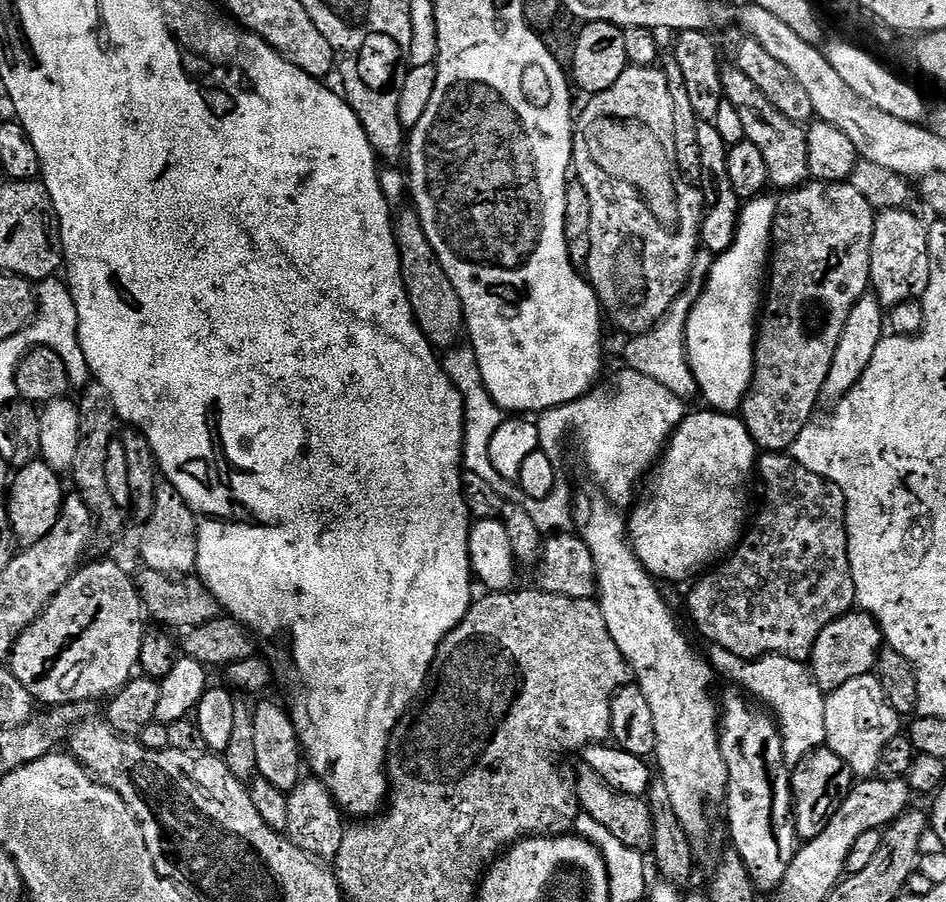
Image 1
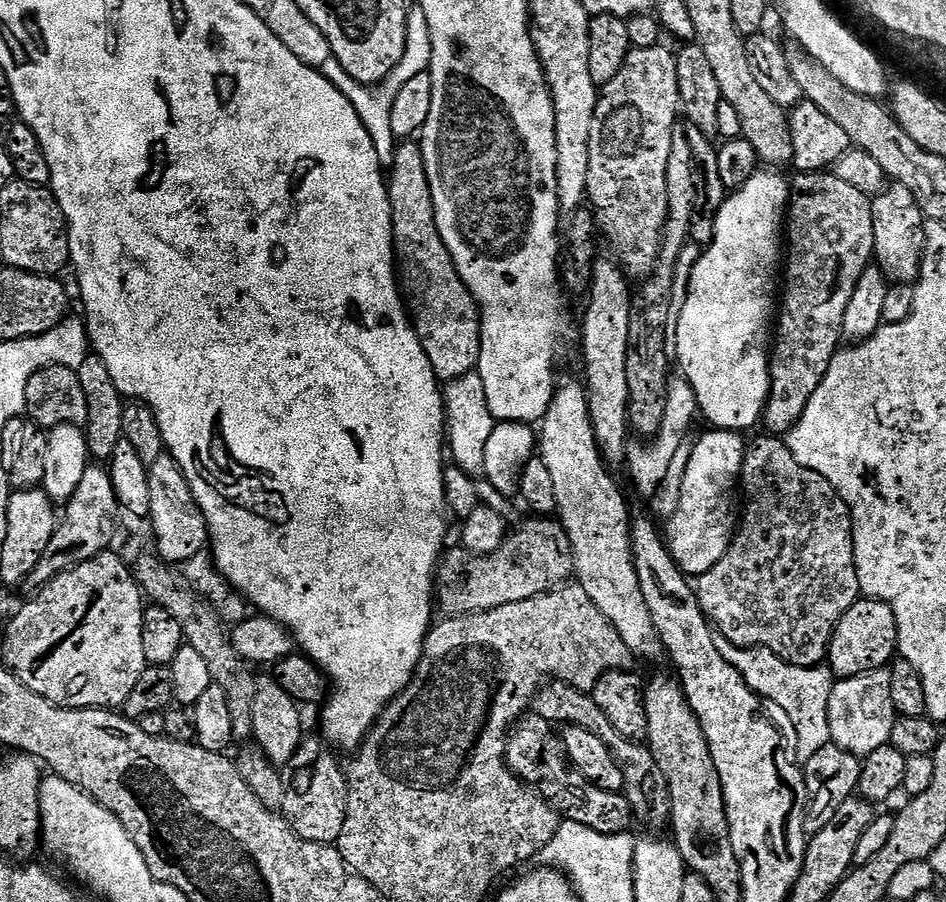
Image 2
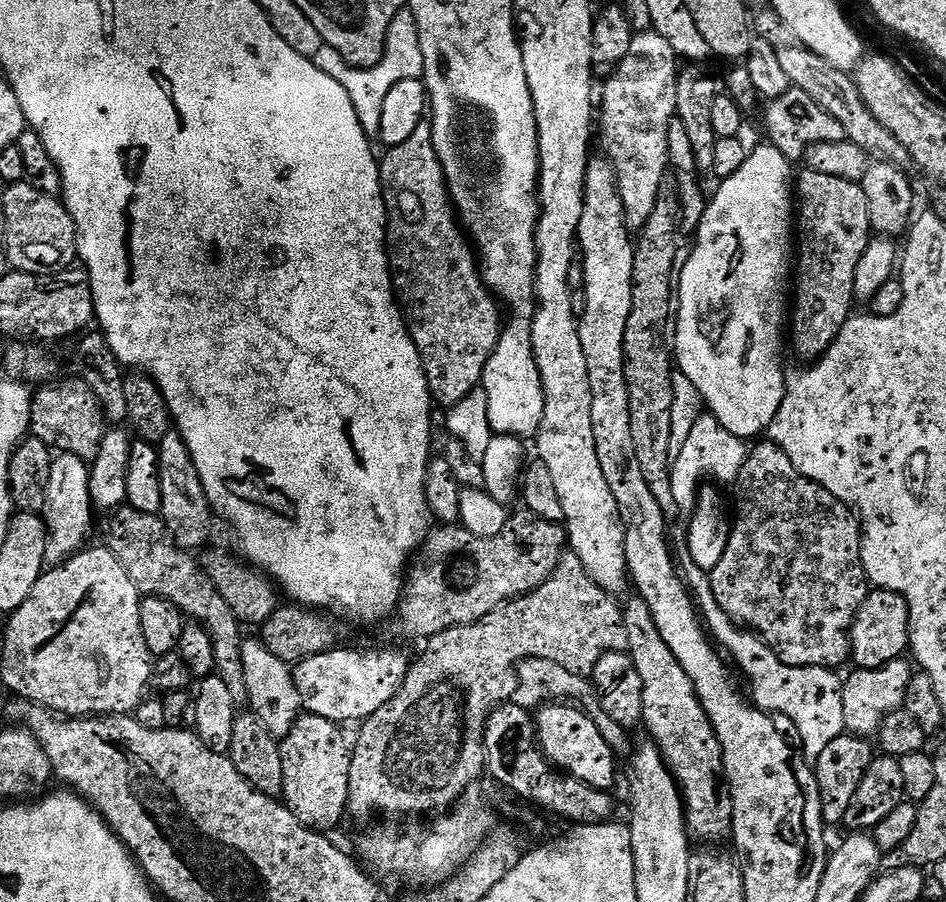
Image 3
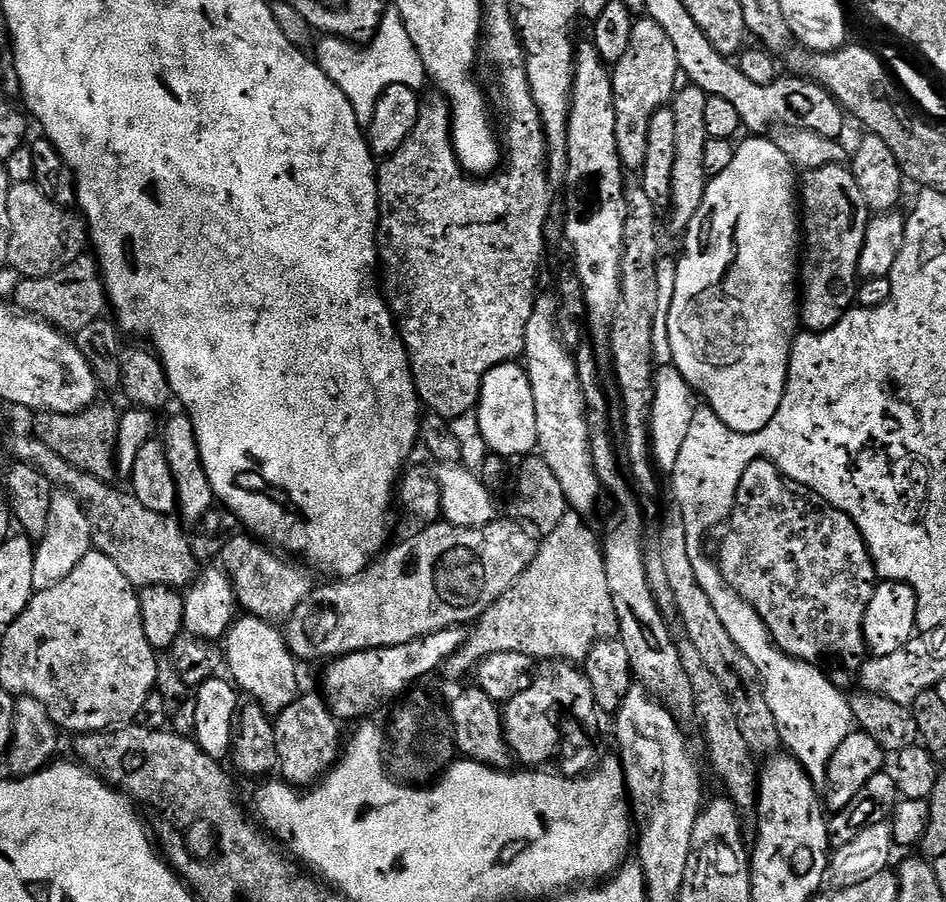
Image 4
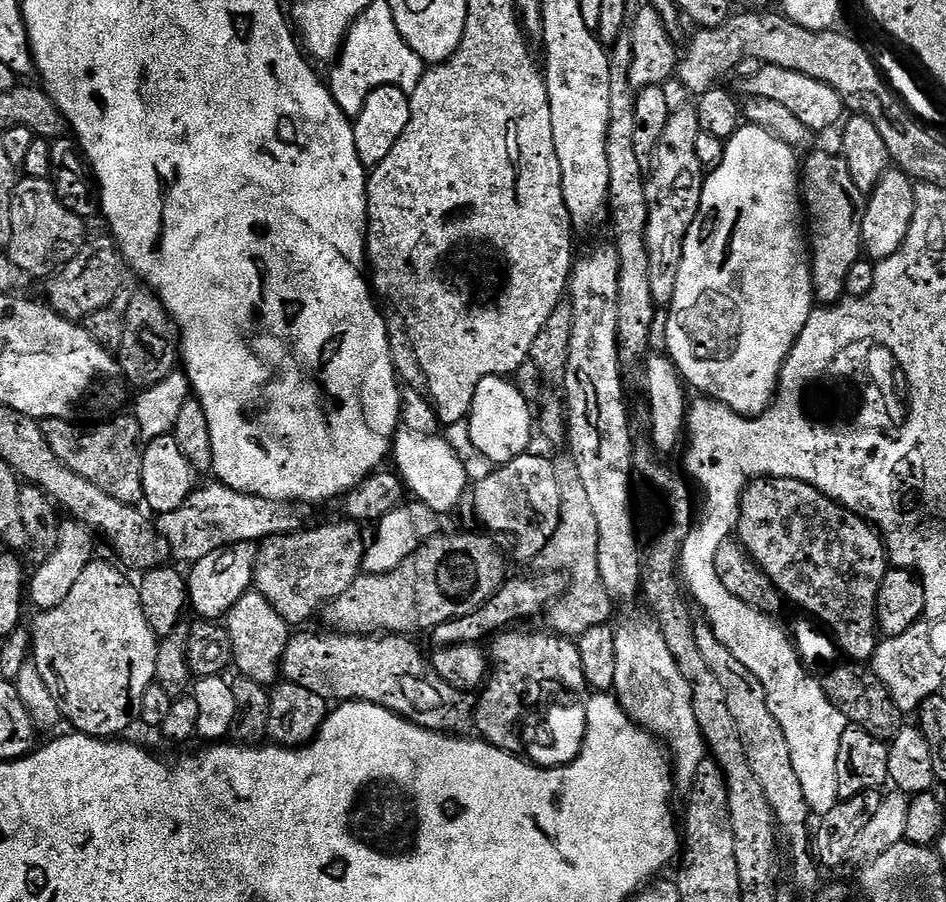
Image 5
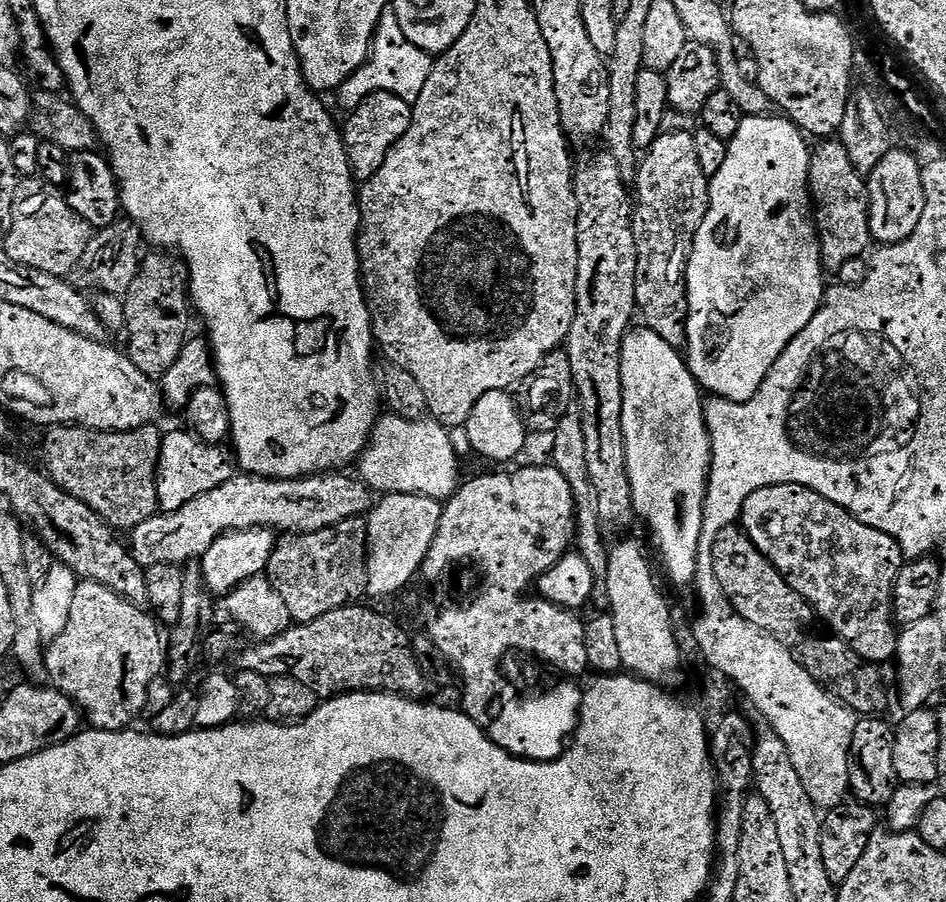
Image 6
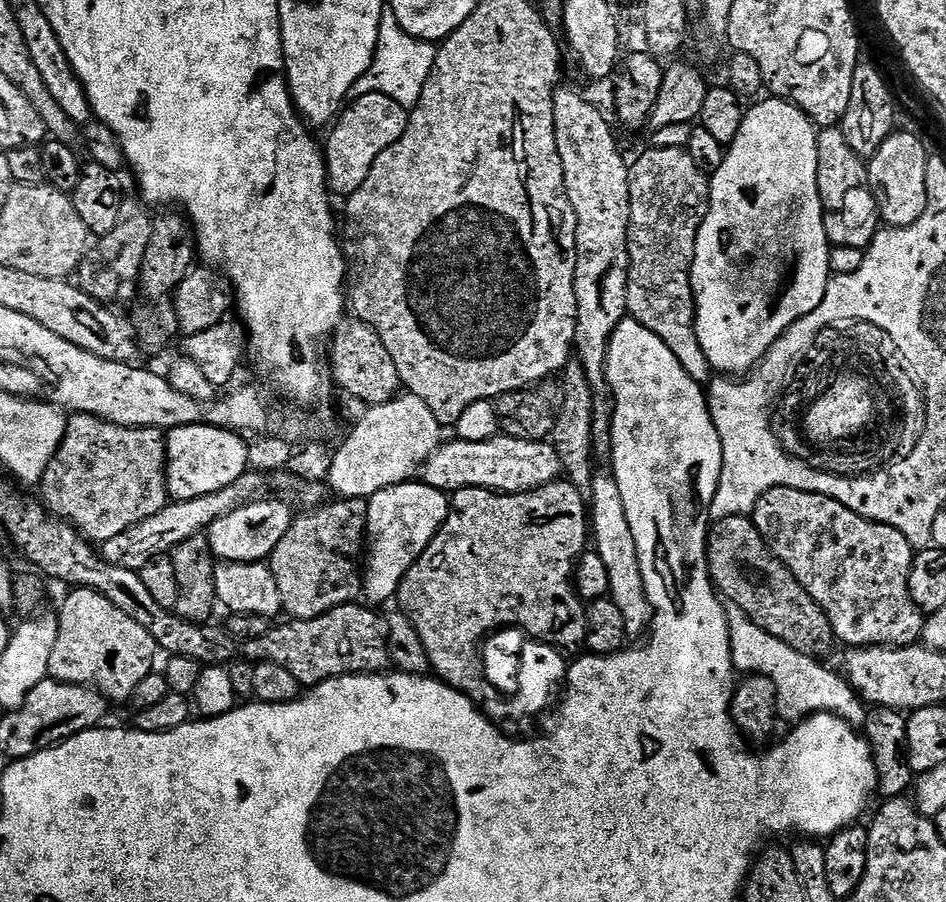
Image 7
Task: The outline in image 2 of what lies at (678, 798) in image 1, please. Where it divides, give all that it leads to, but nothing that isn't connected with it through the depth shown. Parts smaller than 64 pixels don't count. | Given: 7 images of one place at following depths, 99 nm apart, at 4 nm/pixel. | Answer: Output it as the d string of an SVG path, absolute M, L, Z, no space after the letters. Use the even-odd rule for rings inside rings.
M561 383L552 395L548 412L538 428L538 456L546 462L550 478L554 478L555 515L570 538L575 579L582 590L590 594L590 602L606 614L622 642L630 646L633 656L641 661L663 657L664 645L650 618L634 570L628 504L619 486L608 477L609 469L600 455L594 426L590 422L588 393L583 383Z

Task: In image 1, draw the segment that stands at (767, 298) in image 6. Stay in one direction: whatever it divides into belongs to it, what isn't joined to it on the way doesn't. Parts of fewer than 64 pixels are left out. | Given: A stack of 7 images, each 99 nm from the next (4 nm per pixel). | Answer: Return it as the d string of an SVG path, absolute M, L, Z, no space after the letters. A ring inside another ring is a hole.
M758 196L741 207L734 242L730 250L713 259L712 269L704 282L704 293L696 300L686 322L684 345L688 348L688 365L699 393L701 396L703 394L711 409L719 412L735 413L743 405L744 396L752 384L756 365L756 329L762 311L762 297L766 292L766 273L770 268L772 227L776 213L776 200L770 196Z

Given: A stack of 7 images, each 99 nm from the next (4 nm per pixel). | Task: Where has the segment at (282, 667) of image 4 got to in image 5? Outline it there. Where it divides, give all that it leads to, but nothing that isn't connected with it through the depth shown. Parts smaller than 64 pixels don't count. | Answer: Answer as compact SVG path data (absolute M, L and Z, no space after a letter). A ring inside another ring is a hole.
M249 590L229 610L226 627L232 643L235 671L256 683L275 685L282 672L284 651L290 639L290 626L284 621L282 614L278 614L278 610L274 610L274 606L270 606L270 602L266 602L260 592Z

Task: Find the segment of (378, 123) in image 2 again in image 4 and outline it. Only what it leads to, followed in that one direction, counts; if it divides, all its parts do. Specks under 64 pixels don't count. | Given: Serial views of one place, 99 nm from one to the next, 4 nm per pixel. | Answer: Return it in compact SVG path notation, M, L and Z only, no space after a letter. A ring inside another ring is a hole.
M394 6L385 12L380 29L371 40L363 46L357 47L351 40L339 36L325 35L320 45L315 45L315 63L330 77L346 94L350 106L354 106L354 114L361 126L367 126L374 118L374 106L378 106L378 98L390 86L410 86L423 89L428 80L428 71L422 66L422 58L406 32L402 14ZM360 48L360 49L356 49Z

